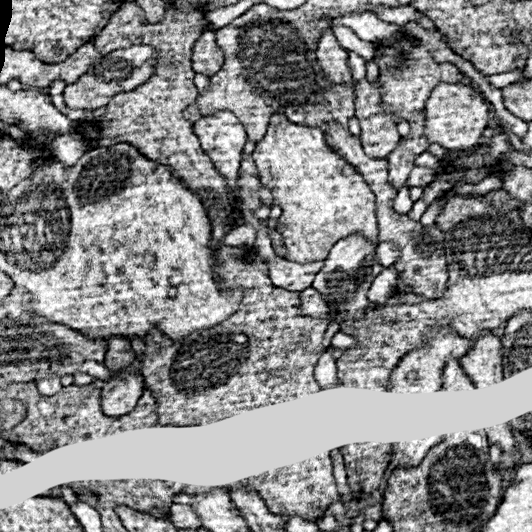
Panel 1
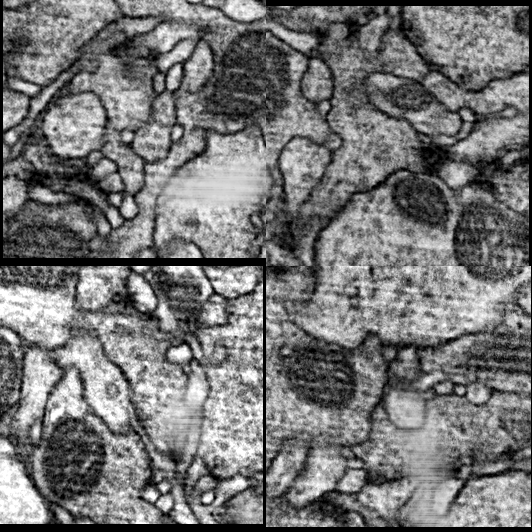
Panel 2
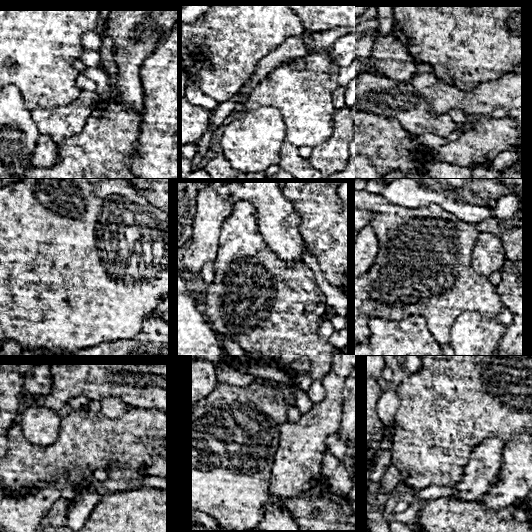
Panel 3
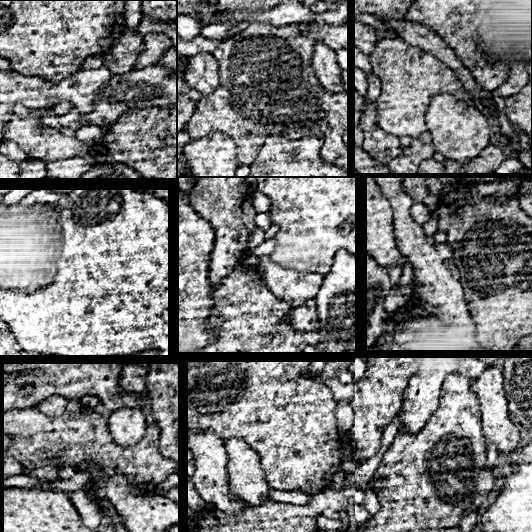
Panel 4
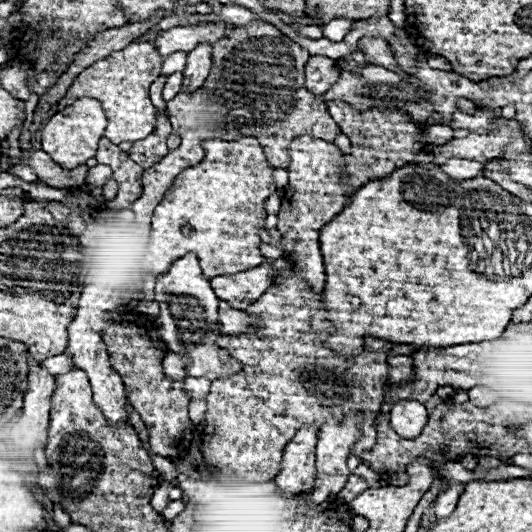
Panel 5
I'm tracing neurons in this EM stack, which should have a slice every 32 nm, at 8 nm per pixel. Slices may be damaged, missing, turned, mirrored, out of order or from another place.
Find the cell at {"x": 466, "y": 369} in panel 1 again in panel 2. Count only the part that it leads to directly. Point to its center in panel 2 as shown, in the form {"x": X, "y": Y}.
{"x": 39, "y": 378}

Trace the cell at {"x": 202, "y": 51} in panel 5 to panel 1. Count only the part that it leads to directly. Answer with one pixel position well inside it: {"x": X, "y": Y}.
{"x": 332, "y": 59}

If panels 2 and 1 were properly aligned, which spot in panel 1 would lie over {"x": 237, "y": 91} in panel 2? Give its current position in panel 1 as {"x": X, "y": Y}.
{"x": 293, "y": 79}

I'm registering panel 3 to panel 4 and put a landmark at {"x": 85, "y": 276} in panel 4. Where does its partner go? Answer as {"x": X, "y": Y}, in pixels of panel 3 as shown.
{"x": 73, "y": 265}

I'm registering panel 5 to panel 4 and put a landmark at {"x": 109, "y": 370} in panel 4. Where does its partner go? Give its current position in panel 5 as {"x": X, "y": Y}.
{"x": 426, "y": 361}

